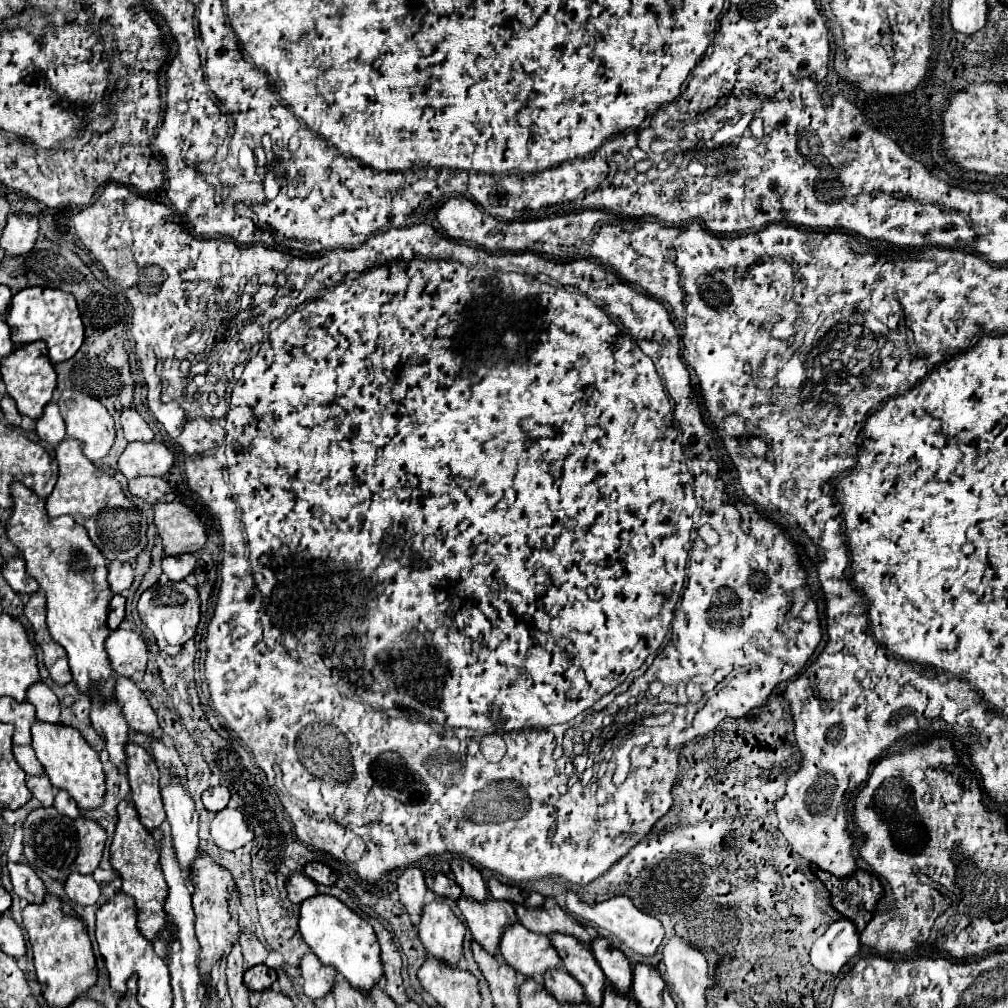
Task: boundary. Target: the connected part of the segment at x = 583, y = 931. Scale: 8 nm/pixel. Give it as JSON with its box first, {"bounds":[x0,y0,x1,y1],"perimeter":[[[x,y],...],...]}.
{"bounds":[516,898,598,944],"perimeter":[[[546,898],[542,906],[538,908],[528,908],[528,906],[516,906],[516,914],[518,920],[532,932],[538,934],[554,934],[554,932],[562,932],[562,934],[572,934],[576,936],[582,944],[590,944],[598,934],[594,932],[594,928],[582,926],[572,914],[568,914],[566,910],[562,910],[554,898]]]}

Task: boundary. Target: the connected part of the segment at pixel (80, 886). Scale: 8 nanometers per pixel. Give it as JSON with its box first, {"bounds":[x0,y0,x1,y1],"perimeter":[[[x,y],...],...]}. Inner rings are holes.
{"bounds":[66,872,100,906],"perimeter":[[[74,872],[66,880],[66,894],[76,904],[92,906],[100,898],[100,886],[96,884],[96,880],[92,876],[84,876],[84,874]]]}

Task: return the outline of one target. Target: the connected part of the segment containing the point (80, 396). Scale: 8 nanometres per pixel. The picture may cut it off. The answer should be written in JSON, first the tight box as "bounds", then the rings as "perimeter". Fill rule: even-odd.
{"bounds":[58,390,116,462],"perimeter":[[[64,390],[58,400],[58,406],[60,406],[60,414],[66,422],[68,438],[76,438],[82,442],[82,452],[88,460],[98,462],[100,458],[104,458],[108,454],[108,450],[112,448],[114,436],[116,436],[114,418],[108,414],[108,410],[96,398],[84,394],[80,390]]]}

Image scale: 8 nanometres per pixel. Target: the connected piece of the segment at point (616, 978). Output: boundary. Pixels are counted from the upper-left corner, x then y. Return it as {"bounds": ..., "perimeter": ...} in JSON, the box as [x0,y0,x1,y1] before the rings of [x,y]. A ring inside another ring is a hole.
{"bounds":[590,938,632,994],"perimeter":[[[596,938],[590,944],[590,950],[594,954],[594,958],[598,960],[600,968],[604,970],[606,978],[612,982],[612,986],[620,992],[620,994],[628,994],[630,986],[632,986],[632,968],[628,958],[614,946],[610,946],[610,942],[606,938]]]}

